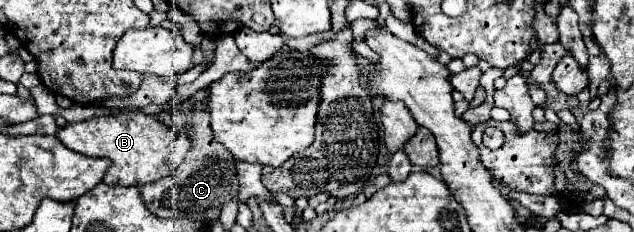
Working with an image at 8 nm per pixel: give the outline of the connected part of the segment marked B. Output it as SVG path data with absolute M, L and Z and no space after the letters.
M118 112L110 116L94 116L90 120L82 120L76 124L66 124L56 132L56 138L64 142L74 152L82 152L86 156L106 156L112 160L112 166L106 172L106 184L110 186L136 186L146 182L156 182L168 176L172 170L168 168L166 156L170 152L170 144L174 134L156 118L142 112Z

